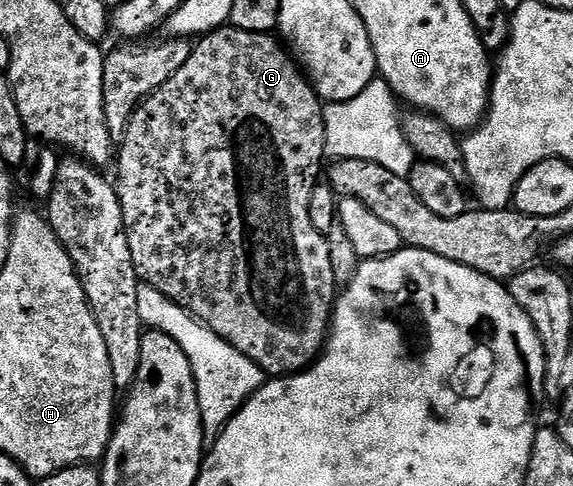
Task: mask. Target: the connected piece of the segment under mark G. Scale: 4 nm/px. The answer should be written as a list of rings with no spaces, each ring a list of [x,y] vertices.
[[[232,26],[206,32],[194,43],[191,58],[187,58],[187,62],[179,66],[179,70],[175,70],[175,74],[171,74],[171,78],[167,78],[159,90],[141,101],[115,156],[115,187],[138,281],[155,286],[159,294],[186,308],[198,322],[207,325],[211,331],[219,334],[219,338],[235,346],[239,354],[251,358],[255,366],[273,378],[308,368],[321,355],[325,341],[329,339],[329,325],[333,323],[333,305],[339,295],[339,285],[331,271],[331,250],[326,233],[311,226],[309,213],[311,194],[323,176],[321,159],[326,159],[326,156],[323,101],[296,59],[286,51],[276,35],[248,32]]]

